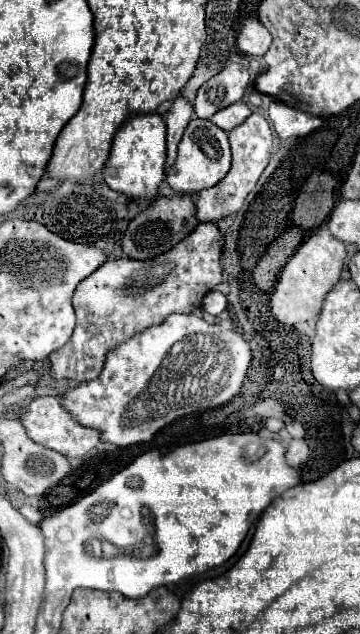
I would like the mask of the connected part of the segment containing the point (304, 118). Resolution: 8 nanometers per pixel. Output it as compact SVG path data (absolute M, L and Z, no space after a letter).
M273 101L269 105L269 119L277 131L279 137L305 137L317 127L321 127L321 117L309 115L305 111L299 111L295 107L289 107L281 101Z

